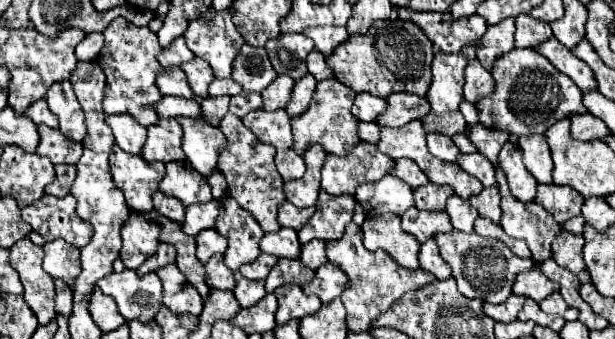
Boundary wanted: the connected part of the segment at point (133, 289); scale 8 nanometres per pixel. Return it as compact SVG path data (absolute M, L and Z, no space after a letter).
M124 268L124 272L120 274L110 274L108 278L102 278L98 282L98 288L116 300L118 310L126 322L152 322L156 310L162 308L162 286L156 272L138 276L136 270Z

